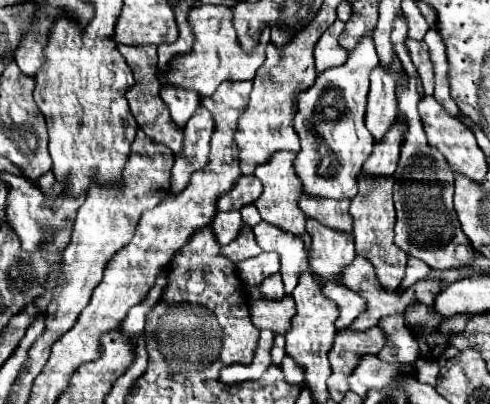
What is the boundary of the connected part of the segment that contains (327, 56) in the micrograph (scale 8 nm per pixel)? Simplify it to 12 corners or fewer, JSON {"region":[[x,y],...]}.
{"region":[[335,22],[315,48],[317,72],[341,66],[347,60],[337,36],[343,22]]}

